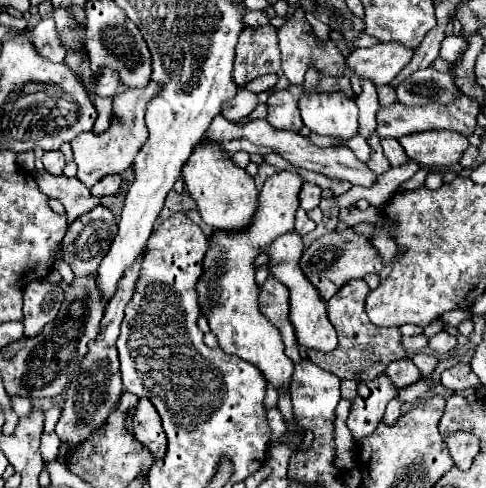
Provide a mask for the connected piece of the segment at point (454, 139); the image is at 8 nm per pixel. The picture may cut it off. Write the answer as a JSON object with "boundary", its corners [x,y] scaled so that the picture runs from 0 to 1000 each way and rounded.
{"boundary":[[[883,266],[821,283],[833,316],[866,340],[936,340],[944,336],[965,287],[932,266]]]}

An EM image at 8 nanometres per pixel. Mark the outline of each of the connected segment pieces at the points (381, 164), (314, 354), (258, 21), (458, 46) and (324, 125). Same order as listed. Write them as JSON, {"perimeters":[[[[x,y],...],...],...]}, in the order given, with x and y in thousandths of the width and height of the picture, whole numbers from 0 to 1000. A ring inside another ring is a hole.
{"perimeters":[[[[767,270],[767,279],[759,279],[755,291],[759,291],[759,299],[763,299],[763,320],[759,320],[759,328],[755,328],[755,340],[780,361],[780,357],[796,352],[805,340],[800,340],[796,324],[788,320],[788,307],[784,307],[784,295],[780,295],[780,275]]],[[[722,574],[722,582],[706,582],[706,590],[698,590],[698,598],[673,619],[677,656],[698,689],[693,713],[677,725],[665,725],[656,717],[628,717],[632,738],[660,750],[665,758],[689,762],[689,770],[702,779],[759,783],[772,779],[772,770],[784,770],[796,746],[837,734],[837,721],[825,705],[829,684],[821,680],[821,672],[780,672],[763,664],[763,656],[755,652],[751,643],[755,602],[759,602],[759,586],[751,574]]],[[[512,20],[504,29],[500,45],[504,45],[504,53],[545,53],[545,49],[553,49],[553,37],[545,33],[545,25],[516,25]]],[[[920,74],[920,78],[912,82],[912,90],[907,90],[903,119],[916,123],[916,127],[924,127],[924,131],[932,131],[953,98],[961,98],[961,86],[957,86],[949,74]]],[[[623,189],[615,201],[623,254],[652,275],[698,279],[710,295],[735,275],[735,213],[702,189]]]]}

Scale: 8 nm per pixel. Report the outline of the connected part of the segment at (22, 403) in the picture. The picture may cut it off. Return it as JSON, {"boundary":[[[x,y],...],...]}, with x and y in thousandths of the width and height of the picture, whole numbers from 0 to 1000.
{"boundary":[[[23,811],[23,832],[31,840],[31,848],[43,857],[43,852],[56,852],[64,840],[64,820],[60,816],[43,816],[43,811]]]}

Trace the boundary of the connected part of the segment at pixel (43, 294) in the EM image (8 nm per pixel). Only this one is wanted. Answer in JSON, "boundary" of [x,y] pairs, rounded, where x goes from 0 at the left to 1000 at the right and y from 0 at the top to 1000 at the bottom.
{"boundary":[[[64,578],[56,582],[47,607],[51,689],[76,689],[97,660],[113,656],[130,619],[130,590],[101,578]]]}

